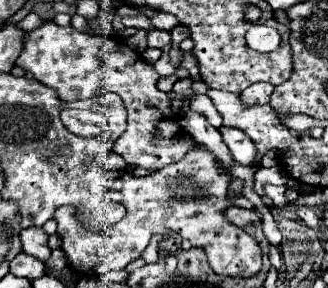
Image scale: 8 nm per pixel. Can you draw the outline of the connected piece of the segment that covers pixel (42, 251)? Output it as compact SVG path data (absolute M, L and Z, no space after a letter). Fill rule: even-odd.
M26 228L20 232L20 240L24 246L24 252L46 262L50 258L50 248L48 248L48 234L42 228Z

